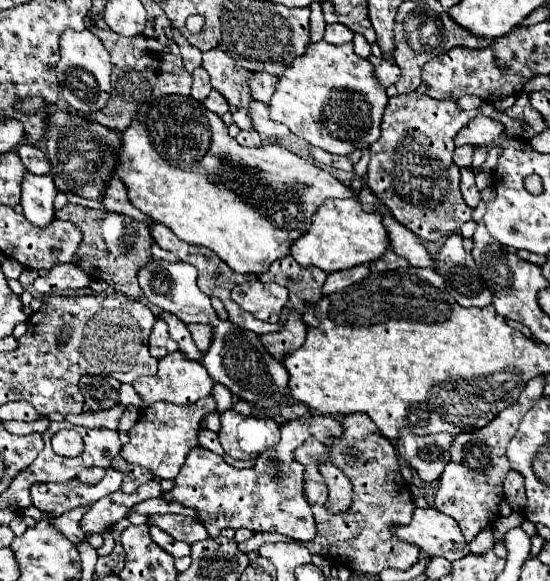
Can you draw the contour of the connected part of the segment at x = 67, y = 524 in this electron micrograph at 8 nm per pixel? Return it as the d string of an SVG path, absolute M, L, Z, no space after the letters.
M81 506L81 508L75 508L63 516L57 516L57 520L53 520L53 528L57 528L61 534L65 534L71 542L81 542L85 540L85 534L79 530L79 520L83 518L83 514L89 510L91 506Z

